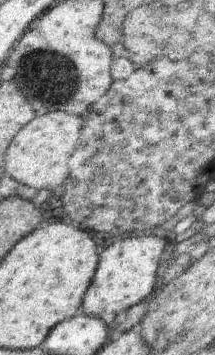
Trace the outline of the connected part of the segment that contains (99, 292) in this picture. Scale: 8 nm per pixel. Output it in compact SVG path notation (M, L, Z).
M156 235L119 239L110 244L99 254L100 262L84 294L81 312L96 317L101 317L104 312L117 315L134 304L148 300L156 289L154 284L163 270L163 260L169 255L170 246Z

